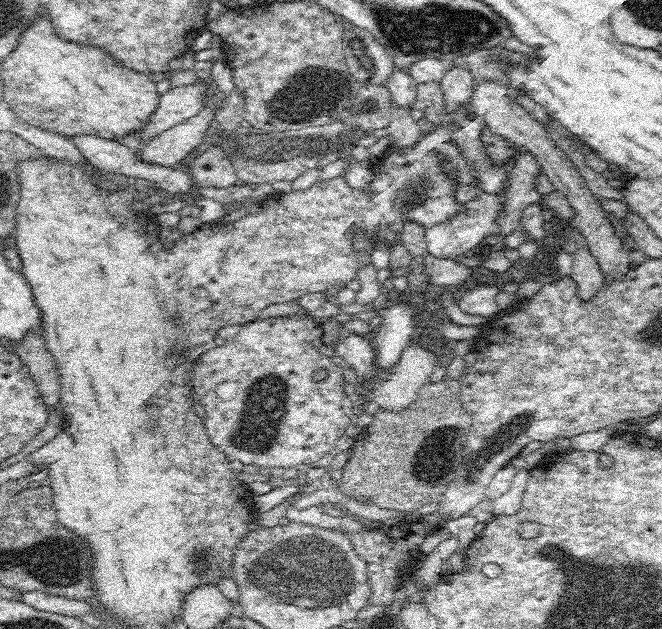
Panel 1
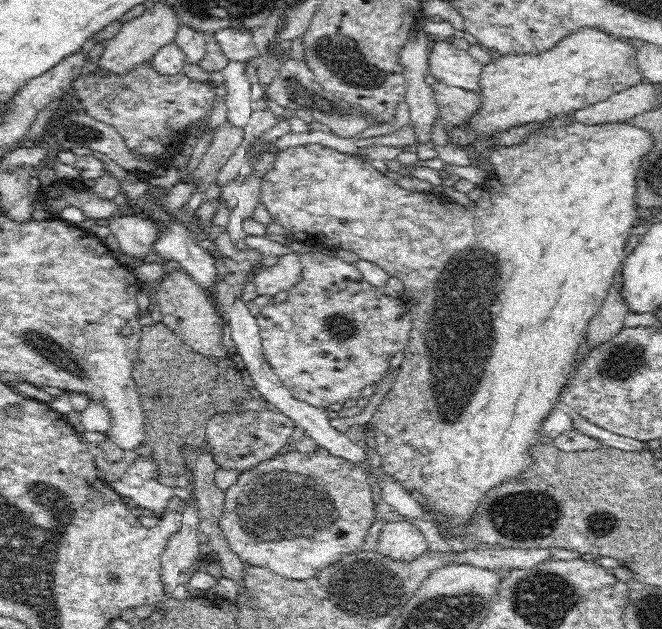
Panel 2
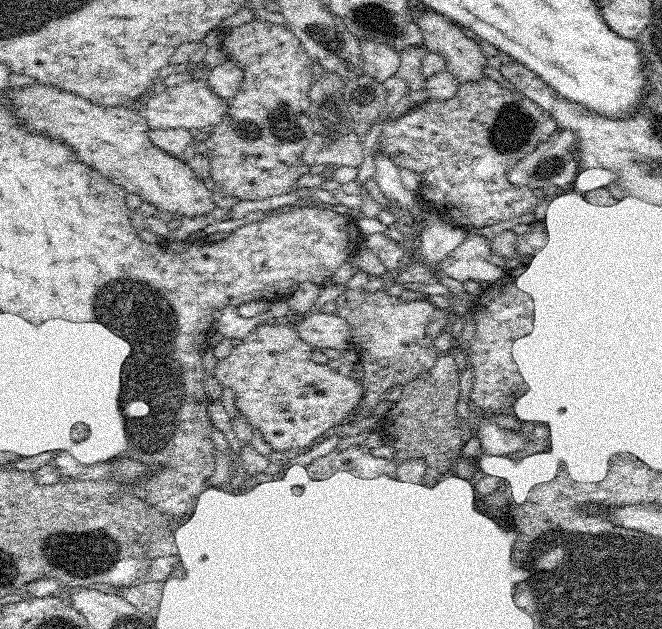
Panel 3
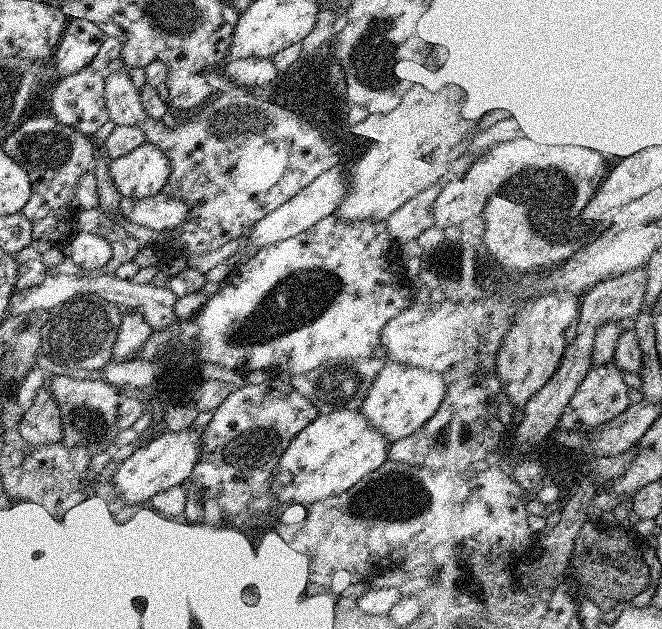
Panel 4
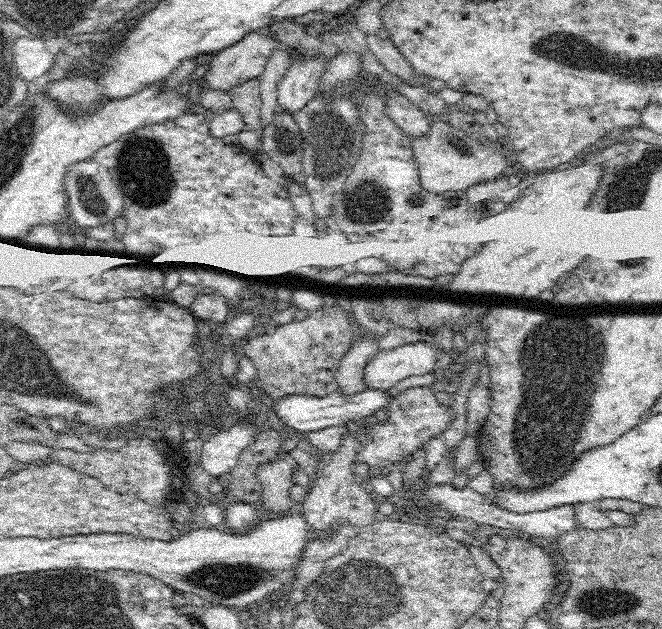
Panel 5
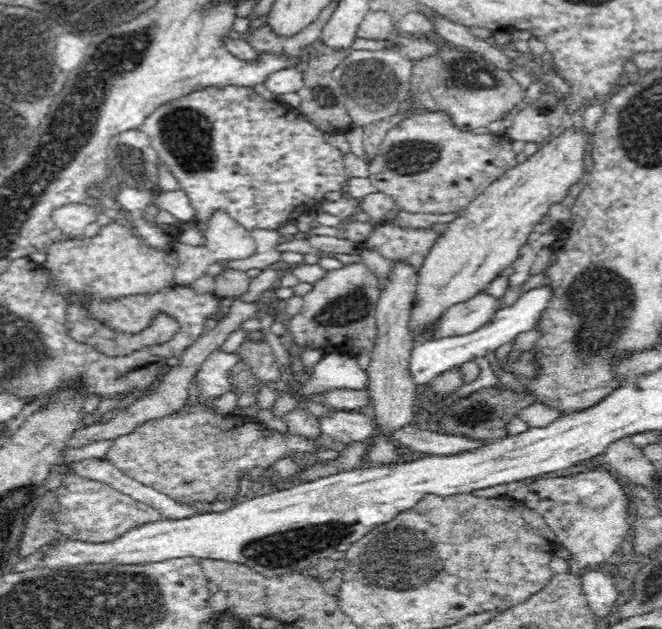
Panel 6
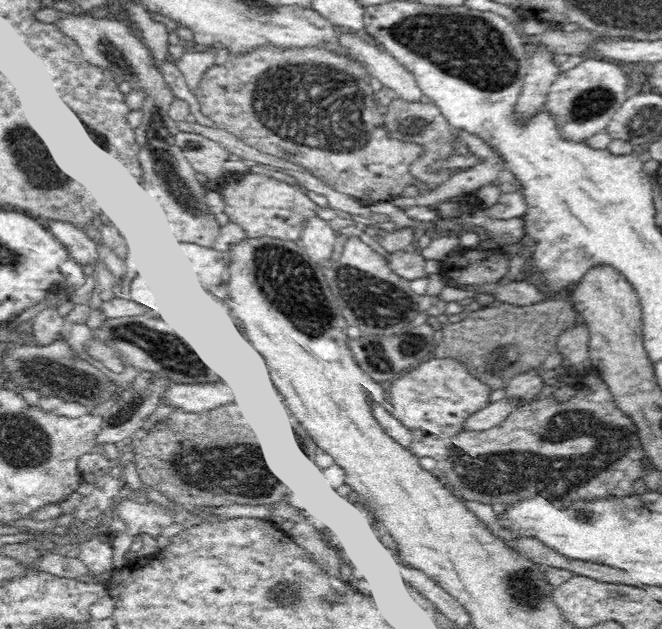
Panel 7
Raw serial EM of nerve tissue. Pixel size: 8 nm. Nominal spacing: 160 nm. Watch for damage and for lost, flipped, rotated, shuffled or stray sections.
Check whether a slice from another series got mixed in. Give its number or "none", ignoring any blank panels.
4

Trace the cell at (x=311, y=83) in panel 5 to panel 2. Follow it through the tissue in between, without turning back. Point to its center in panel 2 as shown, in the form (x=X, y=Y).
(x=237, y=46)

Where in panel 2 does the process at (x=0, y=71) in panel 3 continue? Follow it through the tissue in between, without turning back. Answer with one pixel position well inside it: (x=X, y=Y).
(x=655, y=66)

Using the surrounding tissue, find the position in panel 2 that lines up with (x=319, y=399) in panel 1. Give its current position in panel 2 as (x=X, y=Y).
(x=281, y=336)

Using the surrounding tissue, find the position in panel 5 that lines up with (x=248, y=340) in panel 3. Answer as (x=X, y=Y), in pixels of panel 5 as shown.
(x=433, y=384)

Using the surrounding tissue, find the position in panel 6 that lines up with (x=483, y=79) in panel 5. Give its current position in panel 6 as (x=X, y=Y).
(x=515, y=23)

